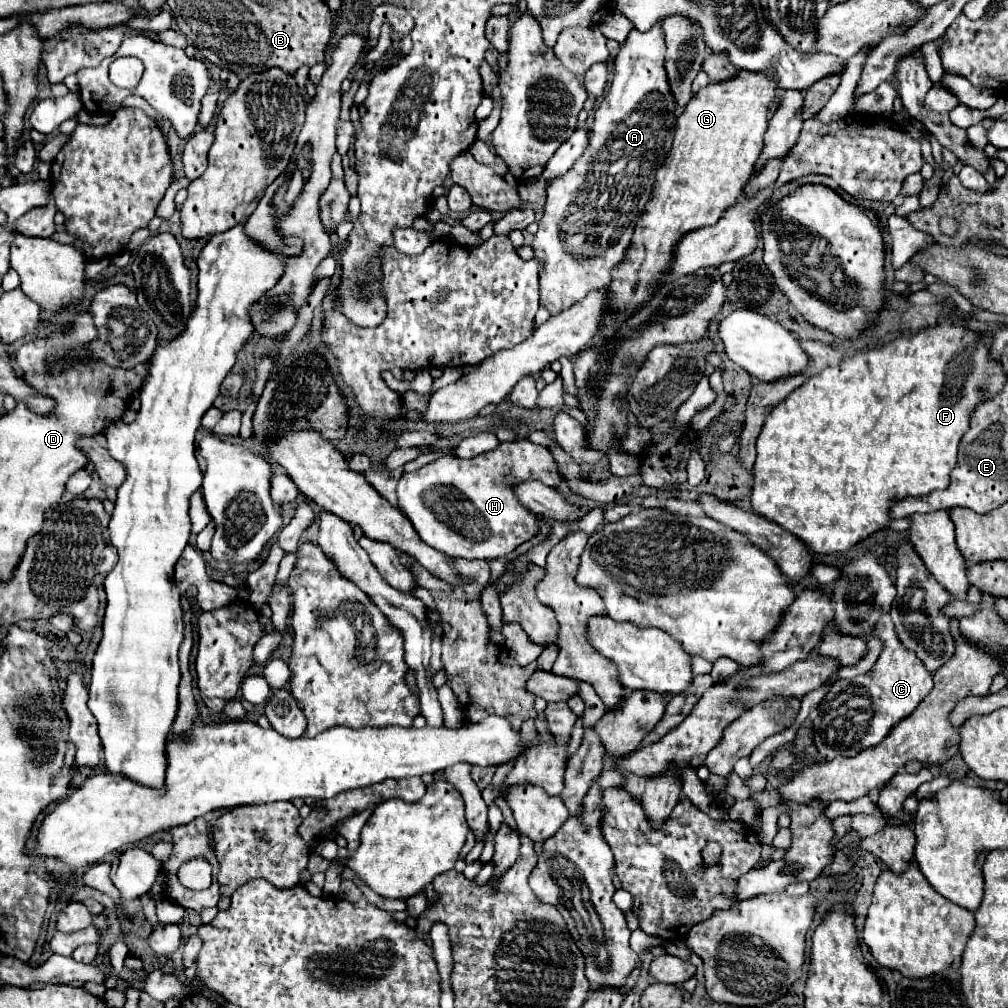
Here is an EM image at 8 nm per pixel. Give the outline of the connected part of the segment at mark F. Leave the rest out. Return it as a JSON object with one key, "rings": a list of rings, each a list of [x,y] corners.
{"rings":[[[945,296],[943,300],[943,314],[937,320],[935,326],[925,326],[923,330],[911,334],[909,338],[895,338],[883,348],[857,352],[853,356],[845,356],[835,368],[825,368],[817,376],[811,376],[803,386],[799,386],[795,392],[791,392],[781,404],[773,408],[769,418],[763,424],[763,430],[757,438],[757,460],[755,460],[755,484],[751,492],[751,506],[757,514],[765,516],[771,522],[777,522],[785,530],[793,532],[797,538],[801,538],[813,552],[817,554],[833,554],[833,552],[845,552],[851,546],[855,546],[859,540],[867,538],[871,532],[881,530],[889,524],[889,504],[905,496],[925,496],[933,490],[945,490],[949,486],[949,474],[957,460],[957,448],[959,442],[969,430],[969,418],[973,410],[977,408],[977,402],[985,398],[985,394],[997,394],[1001,386],[1005,386],[1005,370],[1001,370],[999,362],[993,362],[989,346],[983,342],[981,332],[975,332],[971,328],[965,328],[961,322],[965,322],[957,314],[957,304]]]}

